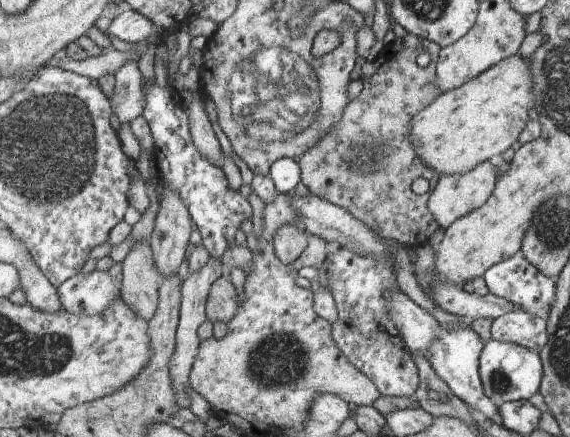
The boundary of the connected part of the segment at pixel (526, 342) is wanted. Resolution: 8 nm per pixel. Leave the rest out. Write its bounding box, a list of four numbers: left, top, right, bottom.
[491,309,549,353]

